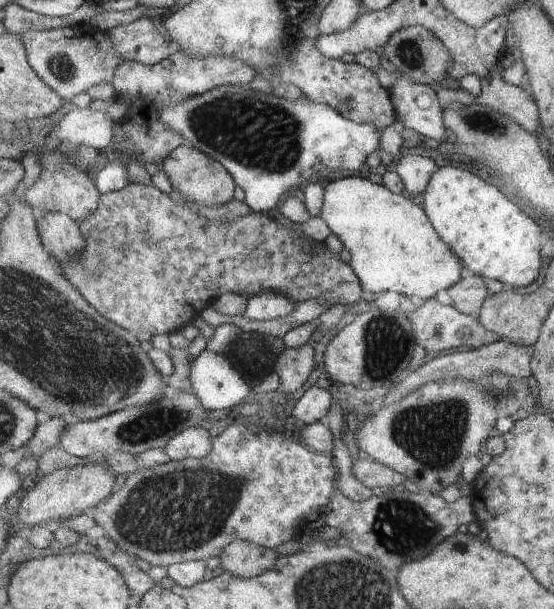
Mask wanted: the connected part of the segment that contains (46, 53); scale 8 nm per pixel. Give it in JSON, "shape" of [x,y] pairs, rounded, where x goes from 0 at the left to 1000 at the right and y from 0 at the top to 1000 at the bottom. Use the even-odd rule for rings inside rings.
{"shape":[[[150,41],[78,53],[58,49],[32,61],[47,76],[52,102],[63,118],[123,169],[139,154],[157,151],[175,138],[204,140],[211,110],[229,100],[215,89],[200,61],[186,64],[186,54]]]}

